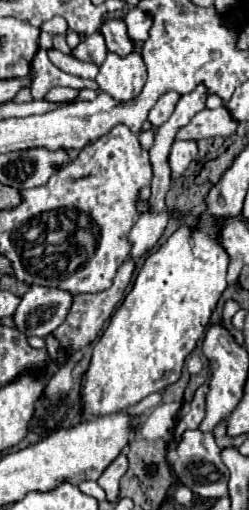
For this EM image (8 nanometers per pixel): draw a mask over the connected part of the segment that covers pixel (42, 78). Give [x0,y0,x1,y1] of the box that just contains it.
[32,50,98,100]

